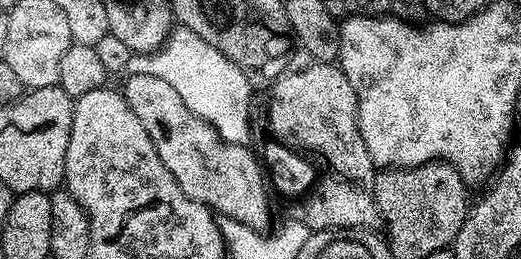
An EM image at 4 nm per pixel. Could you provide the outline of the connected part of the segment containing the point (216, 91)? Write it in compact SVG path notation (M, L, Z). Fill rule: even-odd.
M180 26L174 27L157 51L135 54L131 58L131 62L127 62L125 72L131 76L151 74L155 78L163 78L163 82L169 83L179 93L179 98L183 98L187 110L191 110L191 114L207 121L226 144L244 145L246 143L245 139L249 136L250 77L244 68L231 62L231 58L227 58L219 50L215 50L215 46L211 46L211 42L203 42L203 38L199 38L199 34Z

